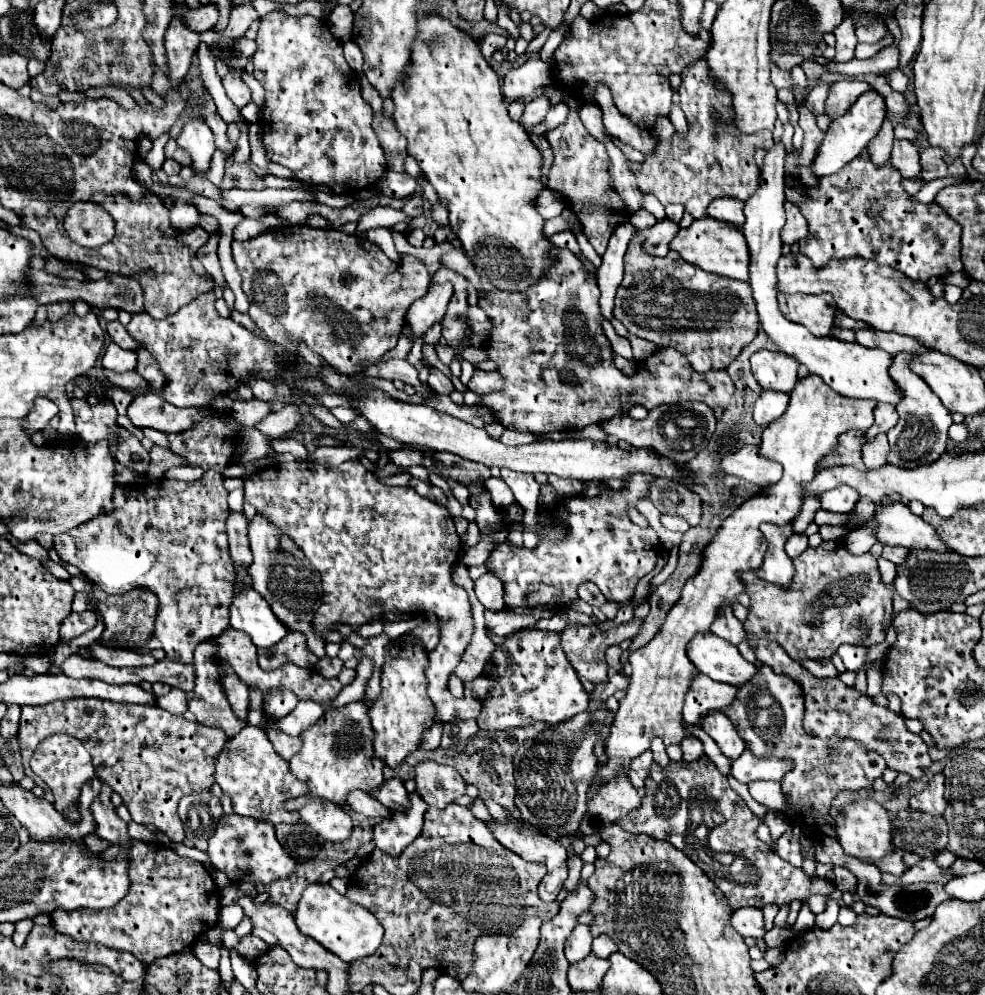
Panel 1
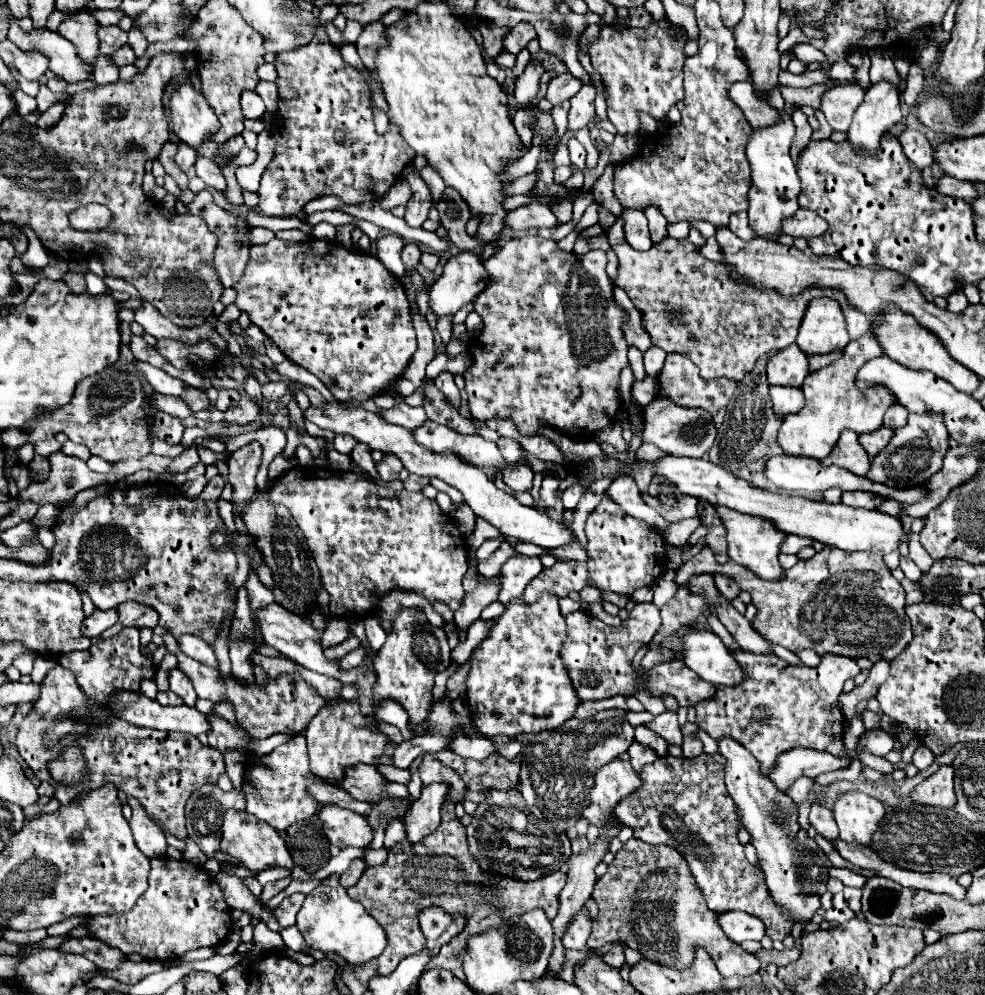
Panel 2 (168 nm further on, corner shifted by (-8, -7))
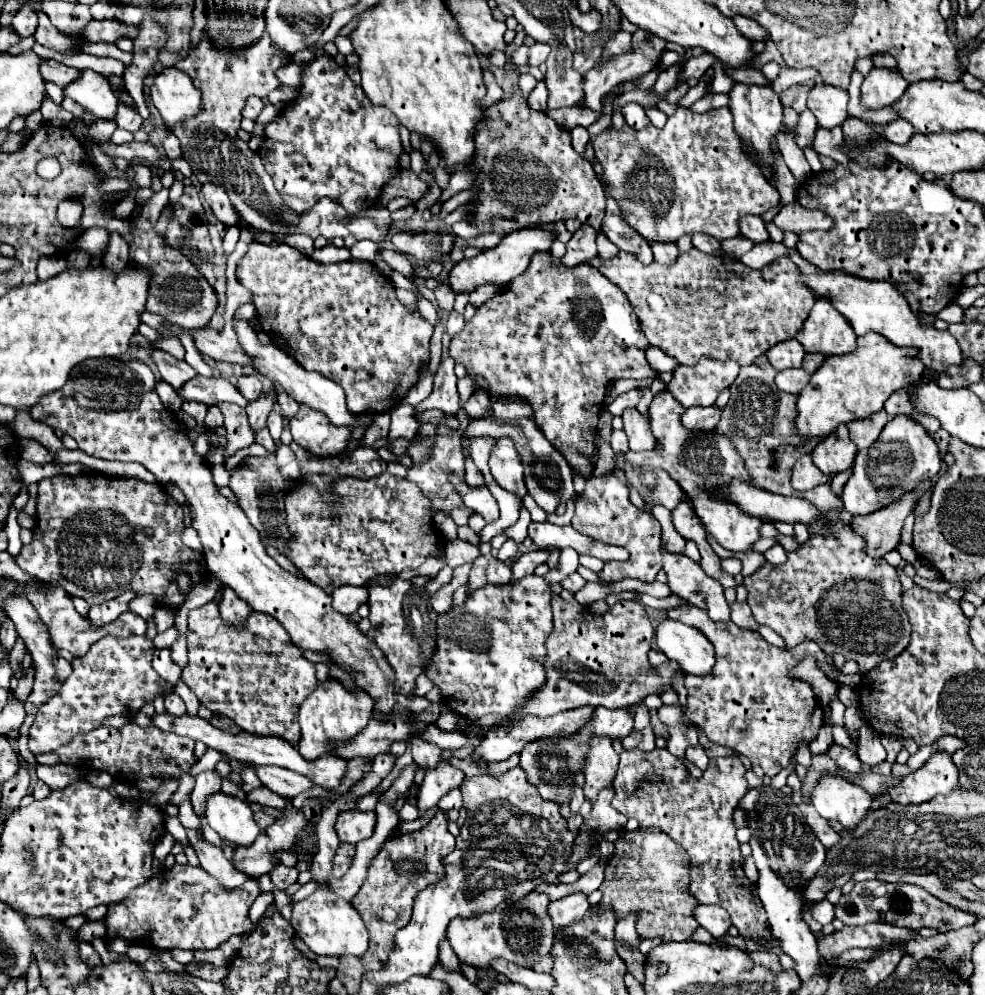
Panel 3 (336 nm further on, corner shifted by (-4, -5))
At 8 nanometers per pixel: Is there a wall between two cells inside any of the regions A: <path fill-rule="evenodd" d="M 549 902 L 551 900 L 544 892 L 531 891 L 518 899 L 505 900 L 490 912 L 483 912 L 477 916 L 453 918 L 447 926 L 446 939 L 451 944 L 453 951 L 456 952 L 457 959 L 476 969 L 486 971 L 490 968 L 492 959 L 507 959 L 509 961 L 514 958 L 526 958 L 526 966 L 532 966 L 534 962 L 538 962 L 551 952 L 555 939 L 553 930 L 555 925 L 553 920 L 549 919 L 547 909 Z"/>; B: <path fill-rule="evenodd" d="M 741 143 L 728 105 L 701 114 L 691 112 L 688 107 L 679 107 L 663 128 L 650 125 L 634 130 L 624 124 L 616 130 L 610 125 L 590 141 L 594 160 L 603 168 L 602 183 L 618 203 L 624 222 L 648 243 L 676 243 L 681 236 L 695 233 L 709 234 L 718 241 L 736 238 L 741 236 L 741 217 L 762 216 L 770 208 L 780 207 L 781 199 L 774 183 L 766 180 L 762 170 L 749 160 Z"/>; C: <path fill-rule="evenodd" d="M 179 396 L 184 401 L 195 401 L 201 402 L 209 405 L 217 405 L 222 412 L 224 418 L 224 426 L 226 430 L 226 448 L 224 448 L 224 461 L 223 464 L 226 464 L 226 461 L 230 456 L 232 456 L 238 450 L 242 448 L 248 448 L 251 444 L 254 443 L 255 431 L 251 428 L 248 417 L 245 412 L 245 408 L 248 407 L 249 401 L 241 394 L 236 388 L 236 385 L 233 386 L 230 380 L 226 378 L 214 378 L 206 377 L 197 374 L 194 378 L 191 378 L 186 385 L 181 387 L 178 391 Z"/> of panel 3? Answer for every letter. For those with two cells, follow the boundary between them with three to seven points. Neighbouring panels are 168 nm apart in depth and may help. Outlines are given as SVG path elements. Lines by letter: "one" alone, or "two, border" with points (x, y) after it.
A: one
B: one
C: two, border (216, 404), (228, 401), (237, 403), (244, 408)

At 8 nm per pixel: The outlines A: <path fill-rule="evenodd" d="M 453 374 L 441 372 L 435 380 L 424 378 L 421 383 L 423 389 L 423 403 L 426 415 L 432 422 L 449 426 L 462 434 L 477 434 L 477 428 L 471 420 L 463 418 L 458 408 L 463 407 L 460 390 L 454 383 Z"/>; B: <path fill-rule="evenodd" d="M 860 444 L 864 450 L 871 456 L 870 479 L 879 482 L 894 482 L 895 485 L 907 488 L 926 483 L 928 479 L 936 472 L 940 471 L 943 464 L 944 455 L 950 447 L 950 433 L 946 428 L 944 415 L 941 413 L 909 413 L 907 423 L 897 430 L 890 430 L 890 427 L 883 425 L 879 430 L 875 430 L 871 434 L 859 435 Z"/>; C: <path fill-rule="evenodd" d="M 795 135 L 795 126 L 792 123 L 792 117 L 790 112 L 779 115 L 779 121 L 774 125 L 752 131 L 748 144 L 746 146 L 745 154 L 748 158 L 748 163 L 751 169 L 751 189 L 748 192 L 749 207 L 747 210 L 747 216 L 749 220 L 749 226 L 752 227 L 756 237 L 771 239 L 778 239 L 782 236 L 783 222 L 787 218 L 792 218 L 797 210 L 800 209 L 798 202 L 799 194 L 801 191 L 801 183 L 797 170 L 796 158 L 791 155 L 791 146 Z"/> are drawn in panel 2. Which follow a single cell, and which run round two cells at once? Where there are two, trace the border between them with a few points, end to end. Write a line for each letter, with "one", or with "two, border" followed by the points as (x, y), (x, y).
A: two, border (433, 380), (433, 383), (457, 409)
B: two, border (893, 431), (890, 443), (871, 459)
C: one

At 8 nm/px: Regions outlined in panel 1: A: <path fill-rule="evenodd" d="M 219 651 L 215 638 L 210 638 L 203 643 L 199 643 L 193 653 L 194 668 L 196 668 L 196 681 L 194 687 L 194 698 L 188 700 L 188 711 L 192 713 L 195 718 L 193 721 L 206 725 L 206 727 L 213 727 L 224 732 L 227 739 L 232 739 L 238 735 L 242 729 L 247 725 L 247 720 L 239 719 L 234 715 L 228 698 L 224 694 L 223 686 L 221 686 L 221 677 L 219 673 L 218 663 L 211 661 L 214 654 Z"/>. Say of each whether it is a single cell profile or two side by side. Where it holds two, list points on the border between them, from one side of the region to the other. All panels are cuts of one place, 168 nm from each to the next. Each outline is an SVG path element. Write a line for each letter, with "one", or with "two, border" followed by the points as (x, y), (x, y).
A: one

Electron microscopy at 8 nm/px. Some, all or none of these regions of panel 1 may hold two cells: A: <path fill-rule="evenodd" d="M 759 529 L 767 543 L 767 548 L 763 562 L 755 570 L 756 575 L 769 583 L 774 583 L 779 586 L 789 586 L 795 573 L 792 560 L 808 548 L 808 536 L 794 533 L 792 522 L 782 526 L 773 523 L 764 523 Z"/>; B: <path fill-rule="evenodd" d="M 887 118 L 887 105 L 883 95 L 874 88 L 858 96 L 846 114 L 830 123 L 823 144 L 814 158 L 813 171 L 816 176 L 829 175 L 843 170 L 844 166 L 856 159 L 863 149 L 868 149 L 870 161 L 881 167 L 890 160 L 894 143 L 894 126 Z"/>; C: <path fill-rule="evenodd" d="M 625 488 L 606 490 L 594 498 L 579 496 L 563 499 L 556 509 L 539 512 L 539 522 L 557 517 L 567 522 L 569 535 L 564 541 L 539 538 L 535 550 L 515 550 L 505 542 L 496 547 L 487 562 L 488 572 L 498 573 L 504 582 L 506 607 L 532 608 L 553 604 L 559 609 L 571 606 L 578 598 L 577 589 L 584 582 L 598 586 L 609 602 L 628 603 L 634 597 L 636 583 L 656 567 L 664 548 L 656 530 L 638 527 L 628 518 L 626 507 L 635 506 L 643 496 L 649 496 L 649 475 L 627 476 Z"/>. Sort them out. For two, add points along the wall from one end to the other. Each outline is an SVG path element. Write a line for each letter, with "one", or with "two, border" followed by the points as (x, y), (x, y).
A: two, border (793, 532), (783, 544), (783, 550), (792, 559)
B: two, border (886, 116), (879, 130), (866, 147)
C: one

